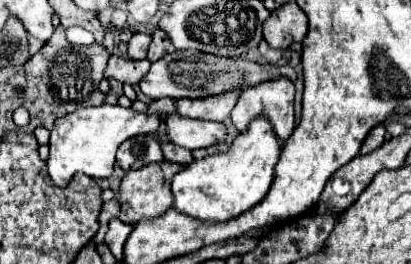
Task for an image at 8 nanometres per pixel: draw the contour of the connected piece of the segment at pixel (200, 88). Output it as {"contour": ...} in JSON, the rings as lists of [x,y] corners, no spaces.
{"contour":[[[195,49],[187,51],[175,51],[171,55],[161,57],[155,61],[149,69],[149,73],[141,79],[139,89],[149,97],[149,99],[159,99],[159,97],[171,97],[171,99],[197,99],[197,97],[209,97],[209,95],[219,95],[237,87],[253,87],[257,83],[277,79],[281,75],[287,75],[291,81],[295,81],[295,71],[291,67],[279,67],[279,65],[257,65],[253,61],[243,61],[243,59],[227,59],[227,57],[215,57],[209,53],[201,53]]]}

